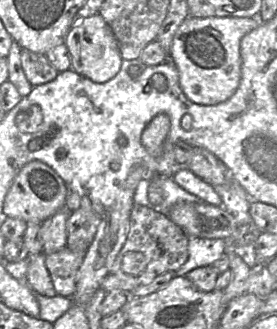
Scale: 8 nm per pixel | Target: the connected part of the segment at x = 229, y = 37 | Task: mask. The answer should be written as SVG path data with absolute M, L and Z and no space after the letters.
M189 16L179 26L169 59L176 67L181 89L190 101L212 106L228 100L236 92L241 78L241 39L259 24L257 18Z

